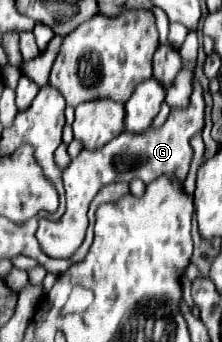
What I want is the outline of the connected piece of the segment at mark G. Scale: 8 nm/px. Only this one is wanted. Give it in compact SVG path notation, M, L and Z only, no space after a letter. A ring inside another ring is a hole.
M194 78L194 90L192 90L188 106L182 110L172 108L168 120L160 128L146 130L140 134L122 132L120 136L116 136L112 142L108 142L106 146L102 146L98 150L92 150L92 152L82 150L62 174L64 188L66 188L64 216L56 222L48 220L48 218L38 220L36 238L42 246L42 250L54 258L70 258L74 254L74 250L82 244L86 228L88 228L88 218L86 218L88 206L90 206L92 198L96 196L96 192L106 184L130 182L134 178L140 178L142 182L150 184L160 174L168 174L178 180L184 180L186 172L190 168L190 160L192 160L190 138L196 132L204 130L204 110L206 110L206 102L204 102L202 86Z

